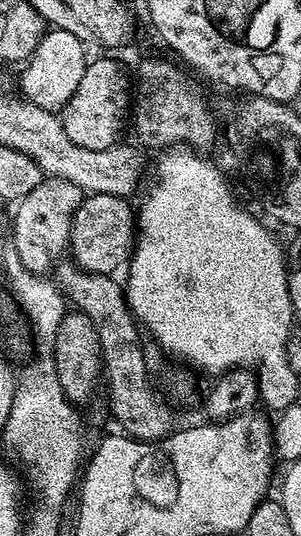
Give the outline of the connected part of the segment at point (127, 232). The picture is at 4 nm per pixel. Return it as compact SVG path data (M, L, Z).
M90 194L81 201L76 213L72 215L72 227L66 243L72 249L71 261L88 274L115 275L116 269L123 267L131 259L132 247L136 240L136 219L134 206L128 198L119 198L113 194Z

